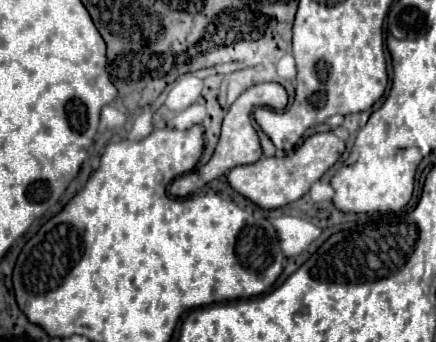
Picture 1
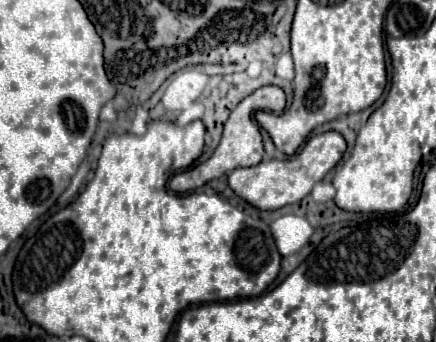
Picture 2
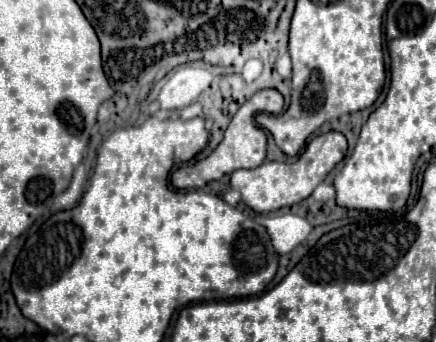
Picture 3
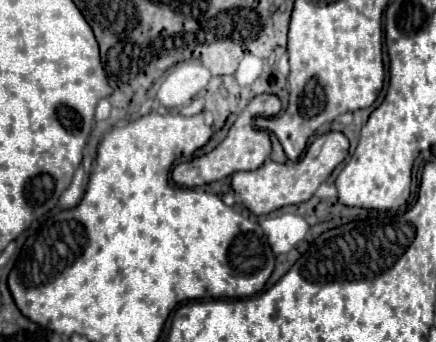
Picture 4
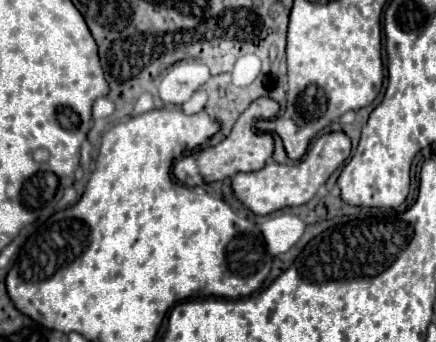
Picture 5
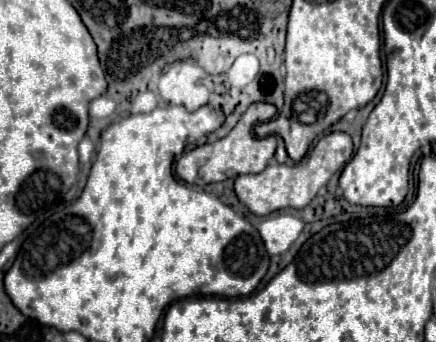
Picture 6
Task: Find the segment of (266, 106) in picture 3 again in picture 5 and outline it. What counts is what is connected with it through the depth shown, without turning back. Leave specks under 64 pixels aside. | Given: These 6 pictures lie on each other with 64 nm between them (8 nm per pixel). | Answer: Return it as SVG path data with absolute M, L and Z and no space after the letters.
M256 98L244 112L242 116L236 120L232 132L216 146L212 148L206 148L206 150L200 150L196 154L190 154L190 156L184 156L182 160L178 160L174 164L174 178L186 186L202 186L202 184L210 184L210 182L216 182L216 180L224 180L224 178L230 178L238 172L254 172L254 170L260 170L268 158L272 156L272 150L274 150L274 140L270 134L264 134L264 132L258 132L256 130L256 120L258 118L274 118L278 114L280 106L276 100L272 98Z

